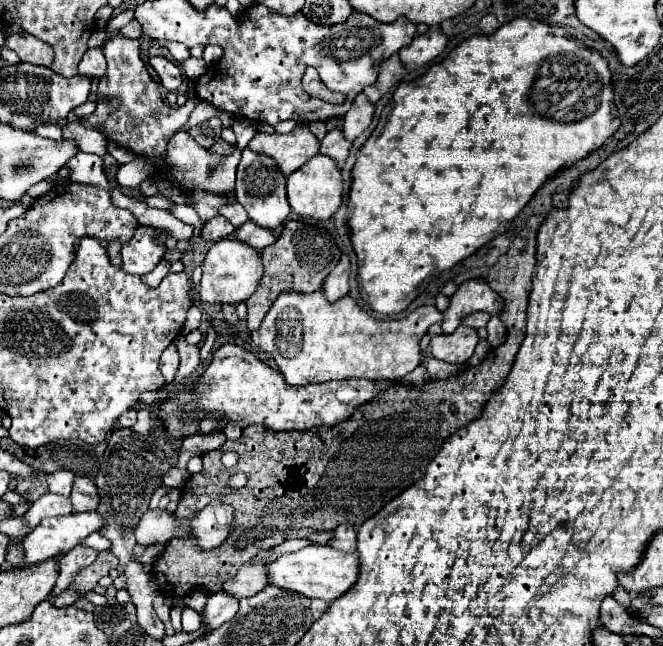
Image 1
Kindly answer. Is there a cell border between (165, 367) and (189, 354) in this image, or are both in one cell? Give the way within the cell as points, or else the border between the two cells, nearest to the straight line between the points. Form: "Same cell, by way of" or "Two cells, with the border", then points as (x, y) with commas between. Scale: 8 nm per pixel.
Two cells, with the border (173, 383), (176, 373), (178, 372), (178, 367), (180, 366), (179, 351), (176, 345), (174, 345), (174, 342)

